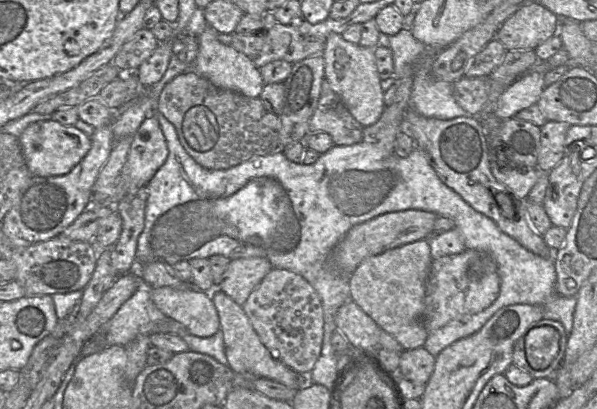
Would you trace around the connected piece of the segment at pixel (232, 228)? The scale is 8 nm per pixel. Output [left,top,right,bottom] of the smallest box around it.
[136,54,576,390]

